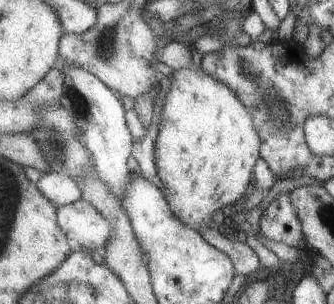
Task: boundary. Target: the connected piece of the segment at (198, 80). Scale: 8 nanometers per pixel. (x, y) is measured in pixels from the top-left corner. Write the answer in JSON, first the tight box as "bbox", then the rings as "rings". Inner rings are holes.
{"bbox":[156,64,264,234],"rings":[[[191,64],[189,67],[186,67],[186,69],[183,68],[175,71],[173,73],[172,90],[173,91],[170,91],[170,95],[168,95],[168,99],[166,99],[166,109],[164,113],[162,113],[162,115],[164,115],[164,121],[162,121],[160,137],[157,141],[156,157],[158,169],[160,177],[162,177],[164,185],[166,185],[166,191],[164,191],[164,193],[170,202],[172,211],[174,211],[188,227],[194,227],[198,233],[203,234],[204,229],[212,229],[218,225],[214,217],[216,217],[216,214],[220,212],[221,209],[228,205],[236,205],[236,203],[242,201],[244,195],[248,195],[251,192],[255,181],[254,167],[256,167],[256,163],[262,159],[264,141],[262,141],[262,135],[260,135],[260,131],[258,131],[258,127],[256,127],[252,111],[248,109],[248,105],[244,105],[244,101],[240,99],[240,95],[238,95],[230,85],[226,85],[226,83],[222,83],[220,79],[214,79],[214,75],[206,73],[205,68],[202,66],[193,67]]]}

